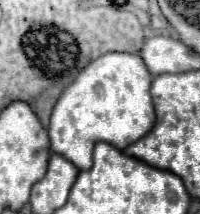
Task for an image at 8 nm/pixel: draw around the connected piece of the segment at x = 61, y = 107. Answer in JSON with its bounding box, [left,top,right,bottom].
[50,52,154,170]

